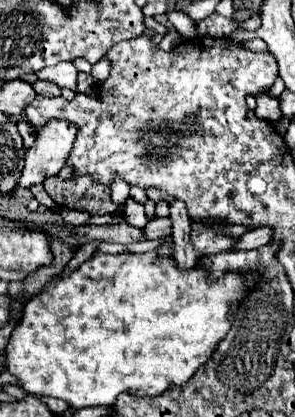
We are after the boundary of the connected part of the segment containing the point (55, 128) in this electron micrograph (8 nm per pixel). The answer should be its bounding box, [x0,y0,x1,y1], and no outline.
[17,118,75,188]

